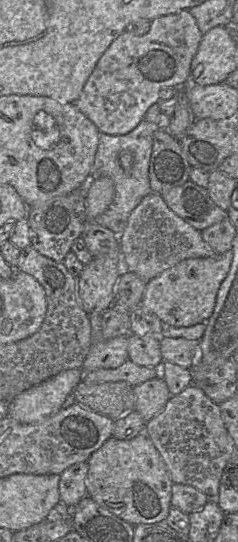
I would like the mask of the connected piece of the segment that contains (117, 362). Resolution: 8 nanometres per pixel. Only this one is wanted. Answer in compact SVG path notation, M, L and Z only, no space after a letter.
M102 314L89 315L91 346L81 368L84 373L98 369L115 369L129 359L128 336L105 339L102 335Z

